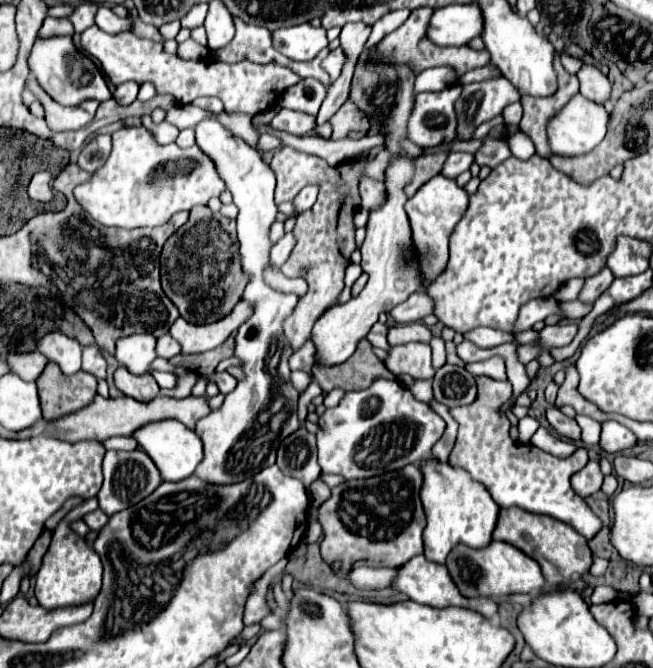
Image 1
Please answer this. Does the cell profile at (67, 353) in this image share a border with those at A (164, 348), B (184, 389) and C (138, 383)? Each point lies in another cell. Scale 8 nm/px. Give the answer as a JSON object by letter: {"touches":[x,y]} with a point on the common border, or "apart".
{"A":"apart","B":"apart","C":"apart"}

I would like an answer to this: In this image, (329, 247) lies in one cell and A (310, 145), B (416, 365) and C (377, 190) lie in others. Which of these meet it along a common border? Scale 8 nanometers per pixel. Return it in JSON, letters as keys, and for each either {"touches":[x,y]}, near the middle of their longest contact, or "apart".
{"A":{"touches":[318,156]},"B":"apart","C":{"touches":[358,184]}}

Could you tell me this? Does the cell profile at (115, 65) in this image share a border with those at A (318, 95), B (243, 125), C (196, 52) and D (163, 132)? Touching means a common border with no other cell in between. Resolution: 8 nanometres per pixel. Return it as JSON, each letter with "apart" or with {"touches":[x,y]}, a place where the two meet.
{"A":{"touches":[286,88]},"B":{"touches":[238,113]},"C":{"touches":[190,59]},"D":"apart"}

